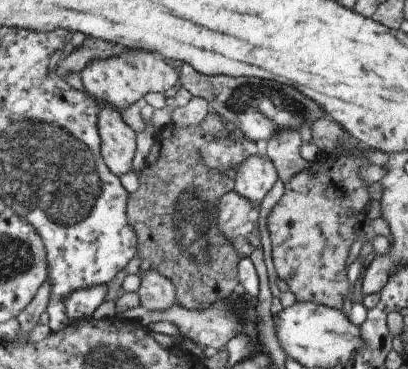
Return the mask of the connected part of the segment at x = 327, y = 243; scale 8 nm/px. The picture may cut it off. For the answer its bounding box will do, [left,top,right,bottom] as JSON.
[266,146,368,310]

